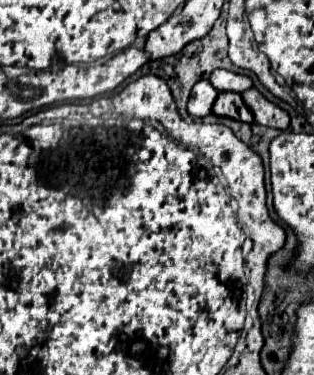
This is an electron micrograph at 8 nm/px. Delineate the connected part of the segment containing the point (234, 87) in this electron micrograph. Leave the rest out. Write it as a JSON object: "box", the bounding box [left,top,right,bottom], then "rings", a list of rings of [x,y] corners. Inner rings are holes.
{"box":[209,69,253,93],"rings":[[[215,69],[211,73],[209,81],[213,83],[213,87],[217,91],[235,91],[235,93],[243,93],[243,91],[247,91],[253,85],[251,77],[239,75],[239,73],[227,71],[227,69]]]}

